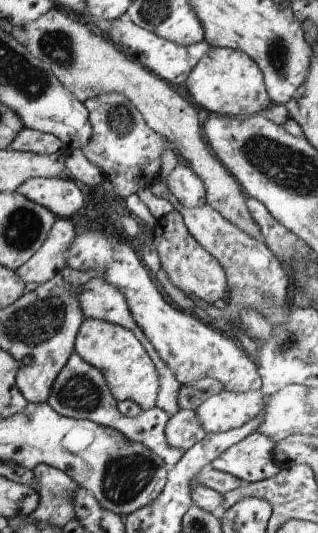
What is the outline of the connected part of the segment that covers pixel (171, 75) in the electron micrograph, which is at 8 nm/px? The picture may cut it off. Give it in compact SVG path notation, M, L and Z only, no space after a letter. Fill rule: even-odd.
M121 17L112 20L112 27L106 35L118 49L128 56L130 59L135 59L141 62L145 68L154 72L157 76L165 79L175 88L183 87L185 79L192 68L207 55L212 47L205 39L198 42L196 45L187 45L186 47L175 44L174 42L165 40L157 33L149 32L136 24L133 24L129 18Z

